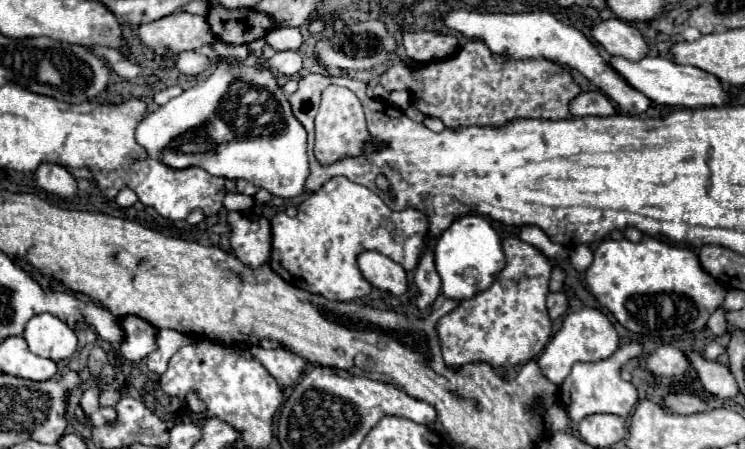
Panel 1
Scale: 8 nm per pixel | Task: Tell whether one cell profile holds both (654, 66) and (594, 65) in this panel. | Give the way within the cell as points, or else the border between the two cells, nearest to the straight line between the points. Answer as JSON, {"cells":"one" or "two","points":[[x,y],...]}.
{"cells":"two","points":[[607,57],[608,65],[630,87],[643,93],[651,101],[652,105]]}

